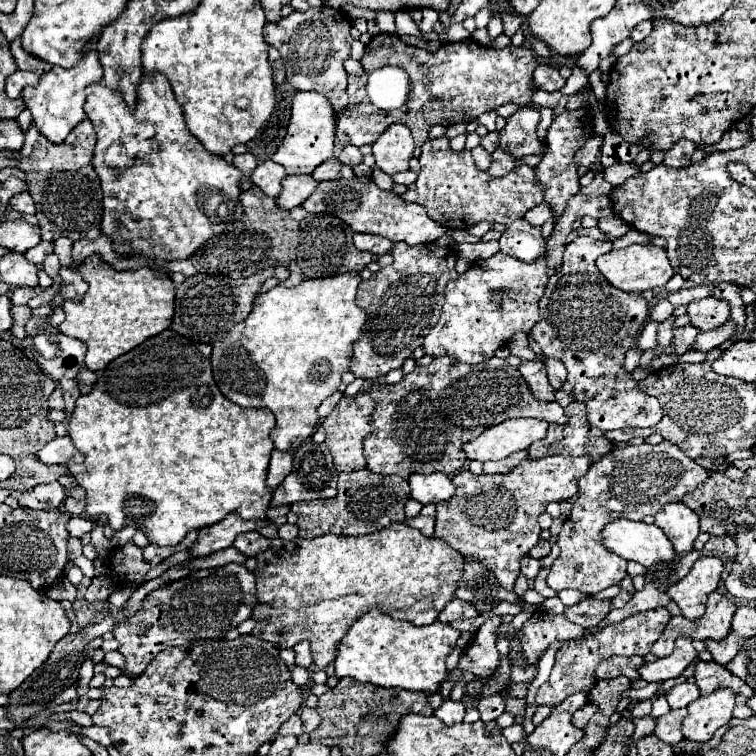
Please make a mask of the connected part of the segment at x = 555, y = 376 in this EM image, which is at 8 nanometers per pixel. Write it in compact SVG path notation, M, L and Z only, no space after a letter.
M543 356L543 362L545 362L545 368L547 368L549 384L551 384L555 390L559 390L559 386L565 382L565 376L567 376L565 366L563 366L561 360L557 360L557 358L545 358L545 356Z

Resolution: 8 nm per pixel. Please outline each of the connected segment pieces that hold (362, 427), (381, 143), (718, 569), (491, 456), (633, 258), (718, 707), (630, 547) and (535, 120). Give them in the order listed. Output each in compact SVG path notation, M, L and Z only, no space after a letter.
M361 392L355 398L343 396L341 402L335 406L335 410L323 420L323 428L327 430L325 444L333 452L335 468L339 472L353 472L367 468L367 462L363 458L363 442L369 434L373 434L373 424L371 424L373 410L375 410L373 398L367 392Z
M391 124L373 144L373 158L379 170L393 176L397 172L409 170L413 150L415 144L411 138L411 130L403 124Z
M701 556L683 580L669 586L667 594L677 602L685 618L697 620L703 616L707 596L717 588L721 580L721 572L723 572L721 558Z
M511 418L497 426L487 428L481 436L463 446L469 460L501 460L517 450L529 448L535 440L541 440L547 430L545 420Z
M631 244L623 250L611 250L609 254L597 258L597 268L615 288L621 288L623 292L643 292L663 288L667 280L675 274L665 250L653 244Z
M719 688L709 696L699 696L687 706L689 716L683 720L683 736L695 742L707 742L717 728L733 718L735 692Z
M627 518L609 522L609 526L601 530L601 542L609 552L625 560L635 560L645 568L671 562L675 556L675 550L661 528Z
M521 108L507 118L505 128L499 132L499 148L523 158L529 154L545 154L545 144L537 136L541 116L535 108Z

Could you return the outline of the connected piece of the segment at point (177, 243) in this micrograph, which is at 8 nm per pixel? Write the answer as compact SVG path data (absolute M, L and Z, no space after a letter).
M143 74L137 88L137 108L133 112L127 108L121 96L107 86L89 86L85 112L93 122L97 134L93 166L101 178L103 188L101 232L111 238L113 250L119 256L129 258L131 254L159 262L189 260L201 246L205 246L205 242L241 222L241 170L227 164L223 158L209 154L201 146L201 142L187 130L183 110L177 104L171 84L165 76Z

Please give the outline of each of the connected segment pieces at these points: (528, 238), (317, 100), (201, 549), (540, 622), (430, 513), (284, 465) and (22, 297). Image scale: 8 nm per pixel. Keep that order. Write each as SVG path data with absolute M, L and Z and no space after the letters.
M515 220L505 228L499 238L501 252L523 262L537 262L545 252L545 240L541 238L541 228L533 228L525 220Z
M295 92L291 100L291 118L287 126L287 134L277 148L273 162L285 166L287 174L311 174L321 162L333 156L333 140L335 140L335 122L333 108L329 106L329 98L317 92Z
M227 514L217 526L207 526L205 530L199 530L197 542L191 548L193 556L205 556L223 548L229 548L237 534L257 530L259 526L267 526L267 520L243 520L239 514Z
M547 614L543 618L531 618L519 632L523 642L523 654L529 664L537 664L543 652L557 640L571 640L579 638L585 630L573 622L569 622L563 614Z
M435 504L423 506L423 510L419 512L419 516L407 520L407 524L411 528L417 528L421 534L425 536L433 536L433 526L435 526Z
M273 450L271 454L271 464L269 464L269 474L267 474L267 486L271 490L275 490L283 478L291 472L293 468L293 458L289 452L279 452L279 450Z
M15 288L11 294L11 302L13 304L27 304L33 296L37 294L37 288Z

